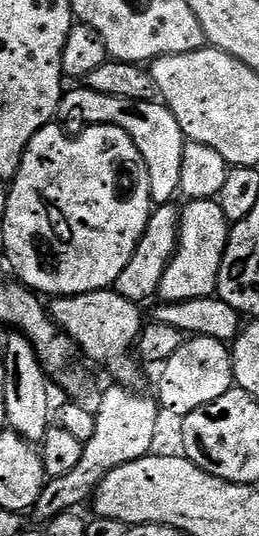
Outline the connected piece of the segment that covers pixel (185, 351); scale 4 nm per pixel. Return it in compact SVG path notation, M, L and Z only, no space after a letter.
M186 337L184 344L160 367L161 383L157 386L156 401L160 409L171 409L182 415L219 400L223 392L234 389L233 356L226 343L214 338Z

